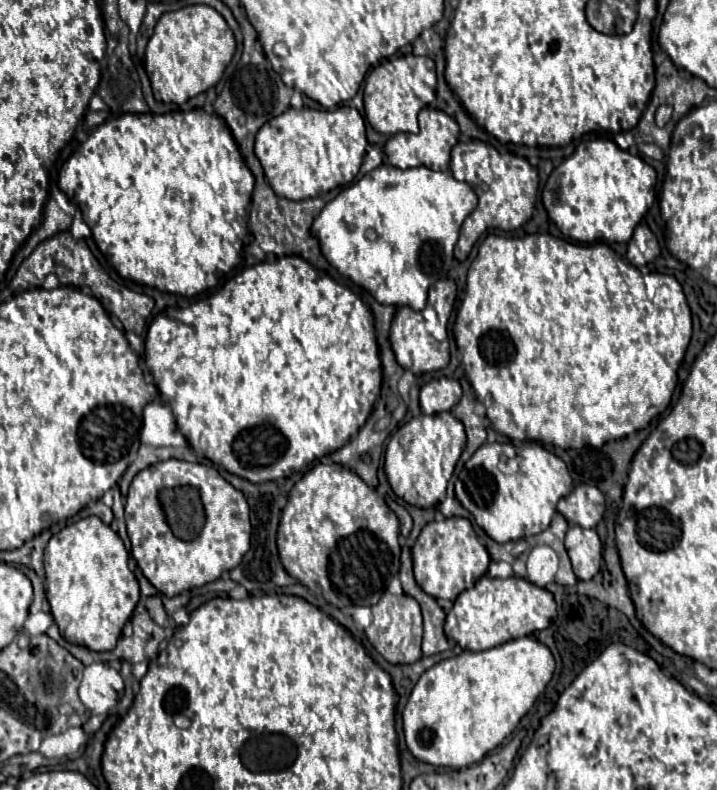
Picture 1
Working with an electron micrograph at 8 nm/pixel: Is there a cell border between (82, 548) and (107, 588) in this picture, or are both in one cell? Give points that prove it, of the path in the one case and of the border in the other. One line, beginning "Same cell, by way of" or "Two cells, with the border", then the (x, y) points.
Same cell, by way of (103, 587)

